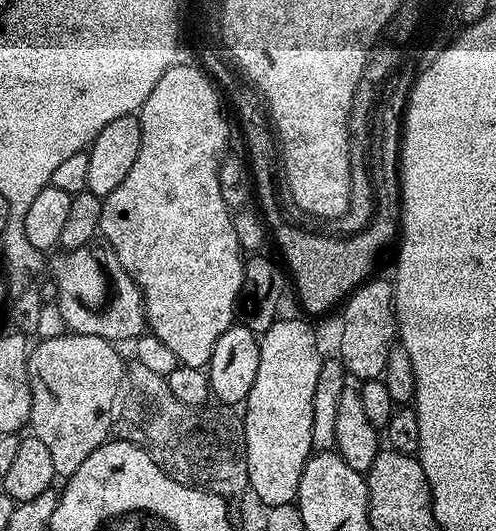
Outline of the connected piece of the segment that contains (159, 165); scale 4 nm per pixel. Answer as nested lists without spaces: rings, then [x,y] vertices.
[[[182,63],[170,65],[165,71],[165,75],[161,75],[161,79],[157,79],[157,87],[153,87],[153,91],[149,91],[149,99],[145,99],[142,109],[138,110],[137,116],[141,123],[141,151],[137,151],[137,163],[133,163],[129,175],[125,175],[121,187],[117,187],[117,191],[102,198],[103,210],[101,211],[99,233],[102,240],[115,250],[119,256],[121,267],[125,267],[125,271],[135,280],[137,287],[142,291],[143,309],[147,313],[150,332],[155,333],[157,339],[161,339],[161,343],[165,343],[167,350],[173,355],[177,355],[179,364],[203,369],[211,361],[217,339],[221,339],[224,331],[236,320],[245,257],[241,252],[234,230],[232,210],[228,209],[225,199],[221,199],[219,166],[228,152],[227,121],[223,118],[222,107],[219,106],[221,93],[216,82],[198,64],[195,65],[182,65]]]

